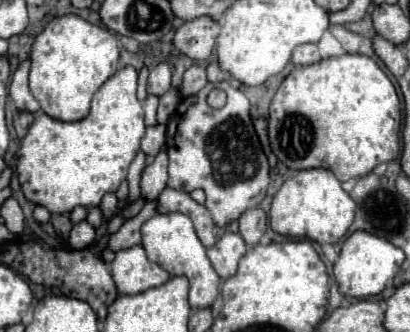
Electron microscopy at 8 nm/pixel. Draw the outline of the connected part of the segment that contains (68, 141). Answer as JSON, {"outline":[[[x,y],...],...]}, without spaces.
{"outline":[[[134,67],[120,69],[94,93],[92,109],[90,109],[88,117],[84,117],[82,121],[62,123],[62,121],[48,117],[46,113],[42,113],[34,119],[26,137],[20,141],[20,149],[16,151],[18,181],[20,181],[22,191],[30,203],[46,207],[52,215],[70,213],[78,205],[82,205],[86,209],[98,207],[104,193],[116,191],[120,187],[122,179],[126,179],[128,167],[130,167],[136,151],[140,149],[140,139],[146,131],[144,109],[142,109],[142,103],[136,99],[136,81],[138,81],[138,73]]]}

